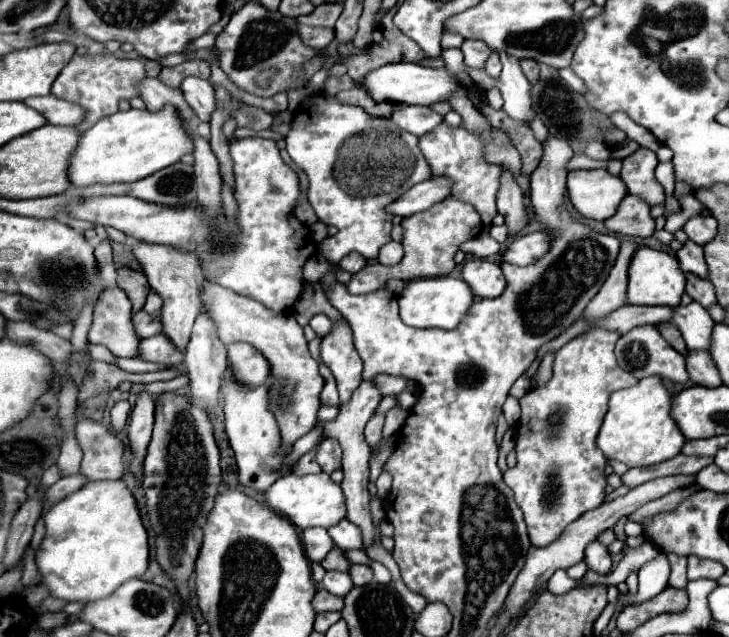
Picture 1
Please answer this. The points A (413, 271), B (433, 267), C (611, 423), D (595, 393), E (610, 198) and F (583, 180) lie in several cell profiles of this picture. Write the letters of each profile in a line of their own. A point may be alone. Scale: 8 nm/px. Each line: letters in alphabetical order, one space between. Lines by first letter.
A B
C
D
E F

